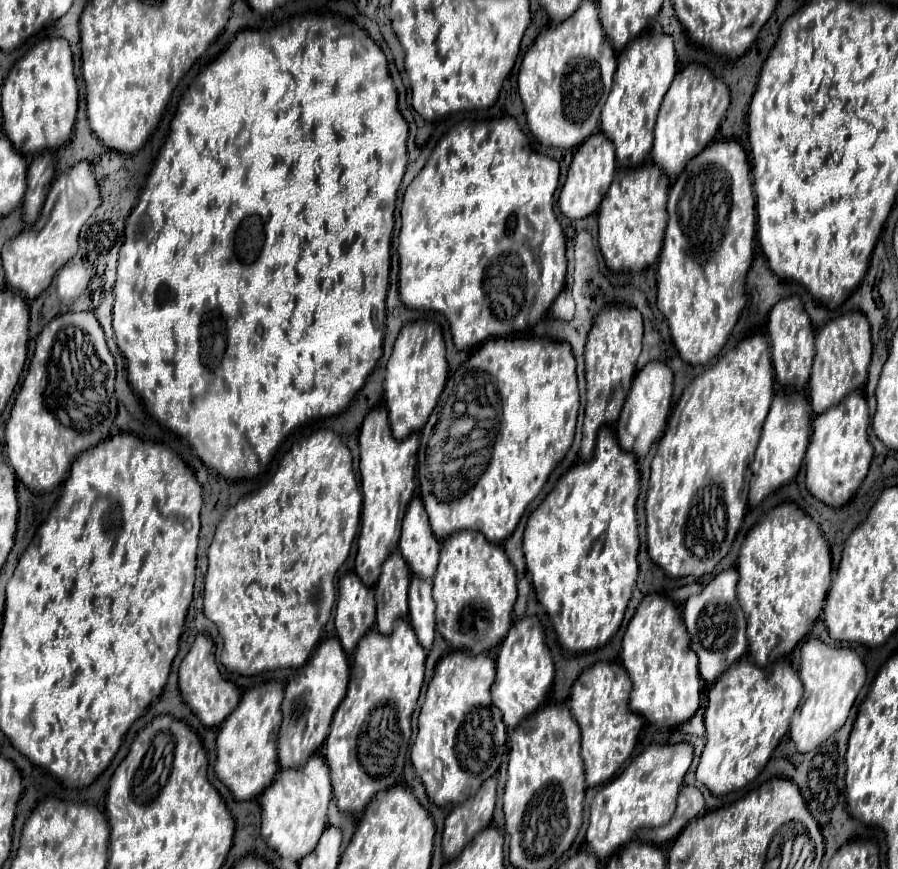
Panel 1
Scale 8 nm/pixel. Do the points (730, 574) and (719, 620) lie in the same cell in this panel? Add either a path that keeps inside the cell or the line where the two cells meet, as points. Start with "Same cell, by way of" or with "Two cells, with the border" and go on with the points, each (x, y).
Same cell, by way of (725, 597)

